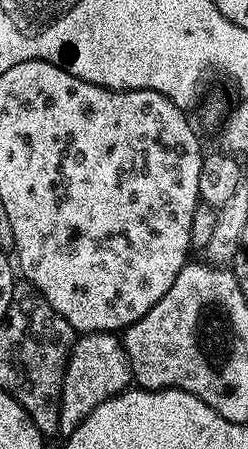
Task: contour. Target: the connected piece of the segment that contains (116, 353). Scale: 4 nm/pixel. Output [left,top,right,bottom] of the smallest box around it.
[58,332,131,432]

